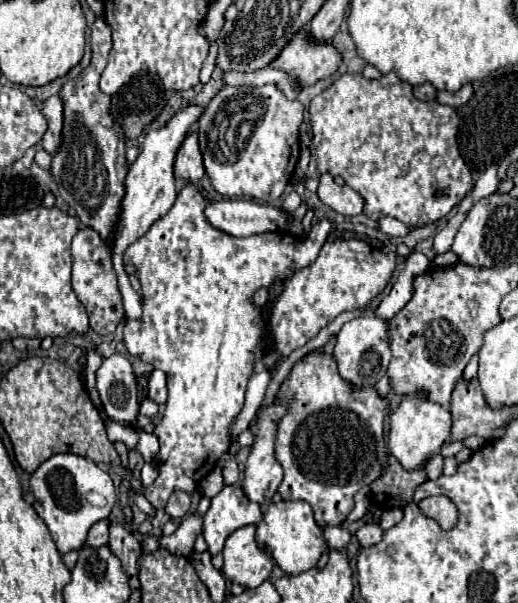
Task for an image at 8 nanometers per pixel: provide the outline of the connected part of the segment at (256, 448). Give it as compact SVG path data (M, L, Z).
M269 406L265 408L261 414L259 414L259 420L251 426L251 432L255 434L255 442L253 442L253 450L247 458L247 464L245 464L245 474L243 474L243 492L245 496L251 500L251 502L257 502L261 506L265 504L271 504L271 498L273 494L277 492L281 480L283 480L283 470L279 466L279 462L273 458L273 444L275 444L275 422L285 414L285 408L283 406Z

